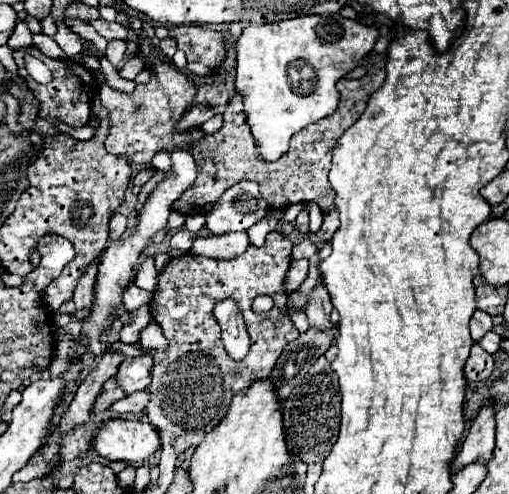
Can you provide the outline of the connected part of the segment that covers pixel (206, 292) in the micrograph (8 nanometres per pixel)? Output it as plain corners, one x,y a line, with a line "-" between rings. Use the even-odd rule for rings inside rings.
272,231
262,247
250,245
234,259
220,261
204,255
182,255
170,259
162,269
158,287
152,293
150,311
166,339
170,339
170,347
164,353
156,351
152,355
154,369
148,387
152,399
144,413
148,423
160,429
162,443
172,445
176,453
200,445
206,433
210,433
210,429
226,415
234,393
250,387
254,379
268,377
282,349
300,335
290,317
282,313
288,297
282,283
290,261
292,241
284,233
-
256,295
270,295
274,299
276,305
270,315
256,315
252,311
-
228,297
240,305
250,335
250,351
242,361
234,361
226,353
220,339
220,325
212,313
214,305

